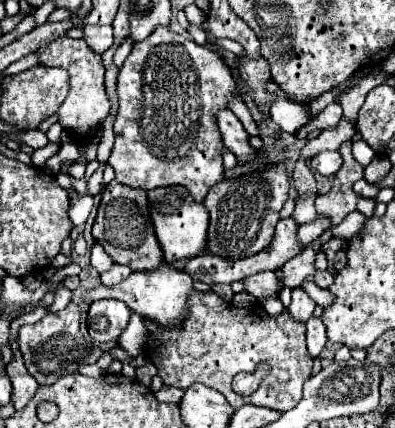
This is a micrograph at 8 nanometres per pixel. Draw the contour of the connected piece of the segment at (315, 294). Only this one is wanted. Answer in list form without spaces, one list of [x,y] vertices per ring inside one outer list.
[[[303,282],[303,288],[305,288],[305,292],[315,300],[315,304],[319,304],[319,306],[323,306],[323,308],[327,308],[327,306],[331,306],[333,302],[335,302],[335,298],[331,296],[331,292],[329,290],[323,290],[323,288],[319,288],[315,282]]]

